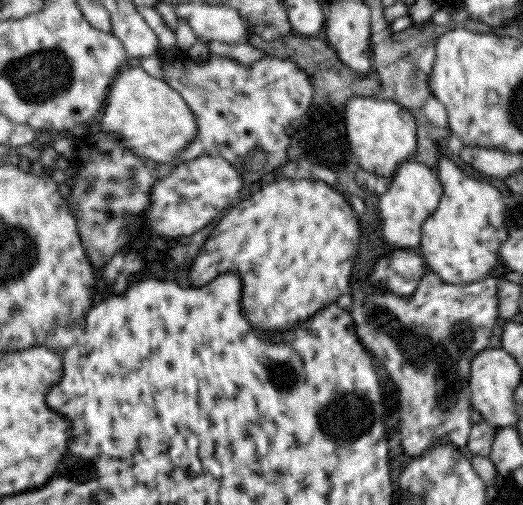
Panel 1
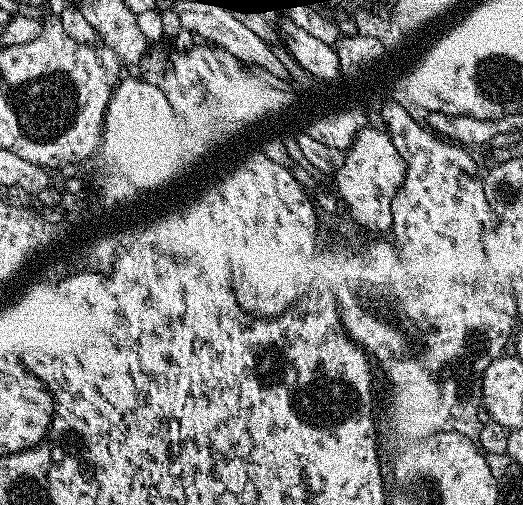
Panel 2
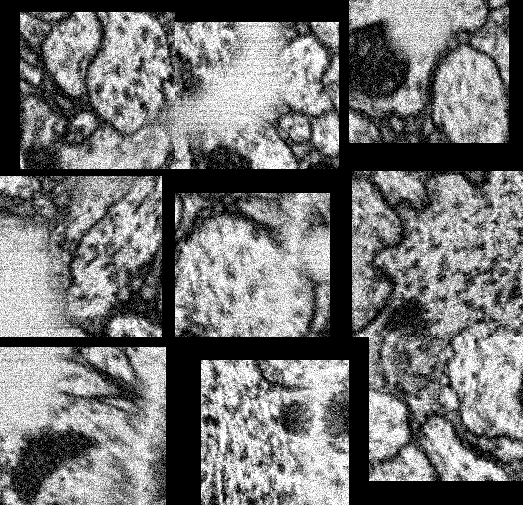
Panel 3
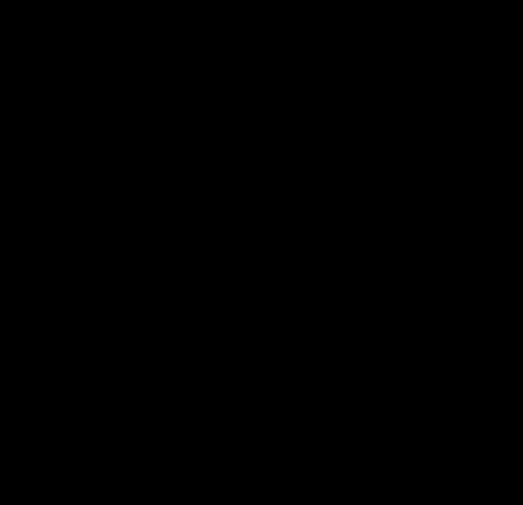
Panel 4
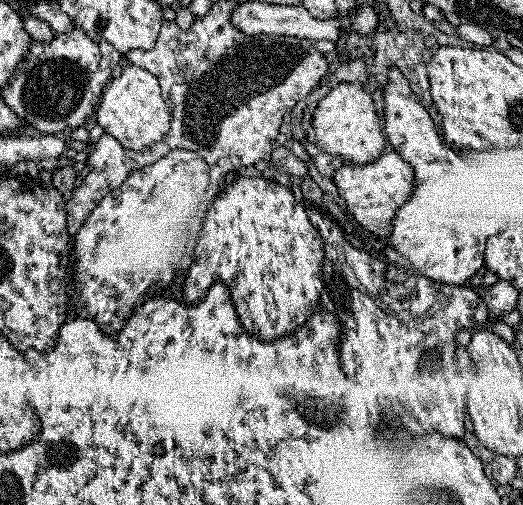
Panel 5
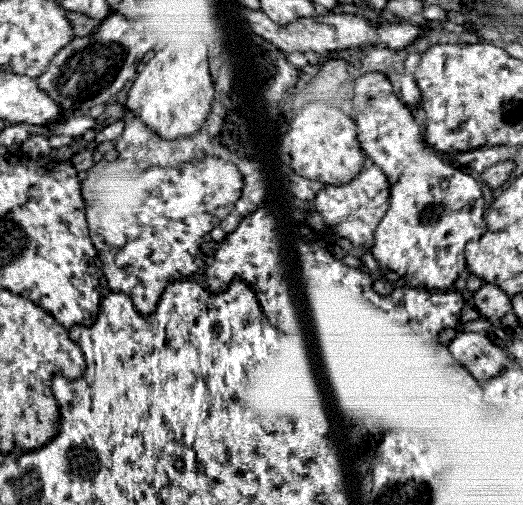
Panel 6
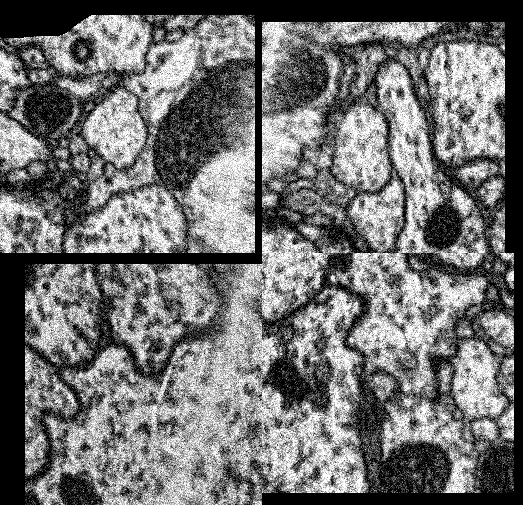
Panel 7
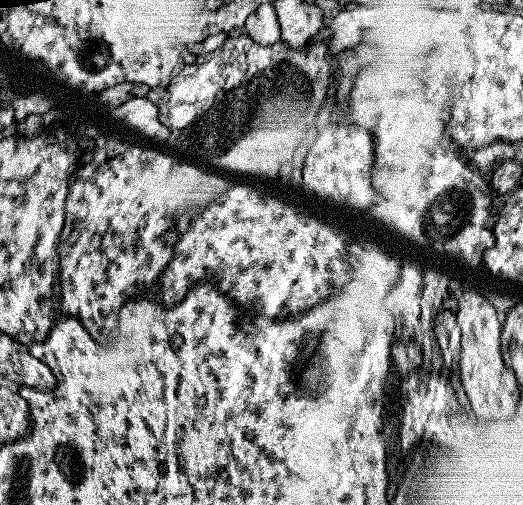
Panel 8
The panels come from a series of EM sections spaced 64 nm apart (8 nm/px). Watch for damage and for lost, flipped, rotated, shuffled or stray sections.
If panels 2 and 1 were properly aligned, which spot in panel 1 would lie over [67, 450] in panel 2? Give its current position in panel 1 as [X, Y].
[73, 482]

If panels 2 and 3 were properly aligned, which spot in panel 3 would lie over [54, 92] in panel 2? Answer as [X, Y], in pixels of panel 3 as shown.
[379, 41]

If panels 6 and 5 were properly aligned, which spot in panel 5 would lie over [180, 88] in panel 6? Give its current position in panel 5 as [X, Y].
[139, 109]

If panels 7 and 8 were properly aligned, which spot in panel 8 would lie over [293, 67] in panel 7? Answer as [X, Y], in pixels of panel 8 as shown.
[286, 91]

